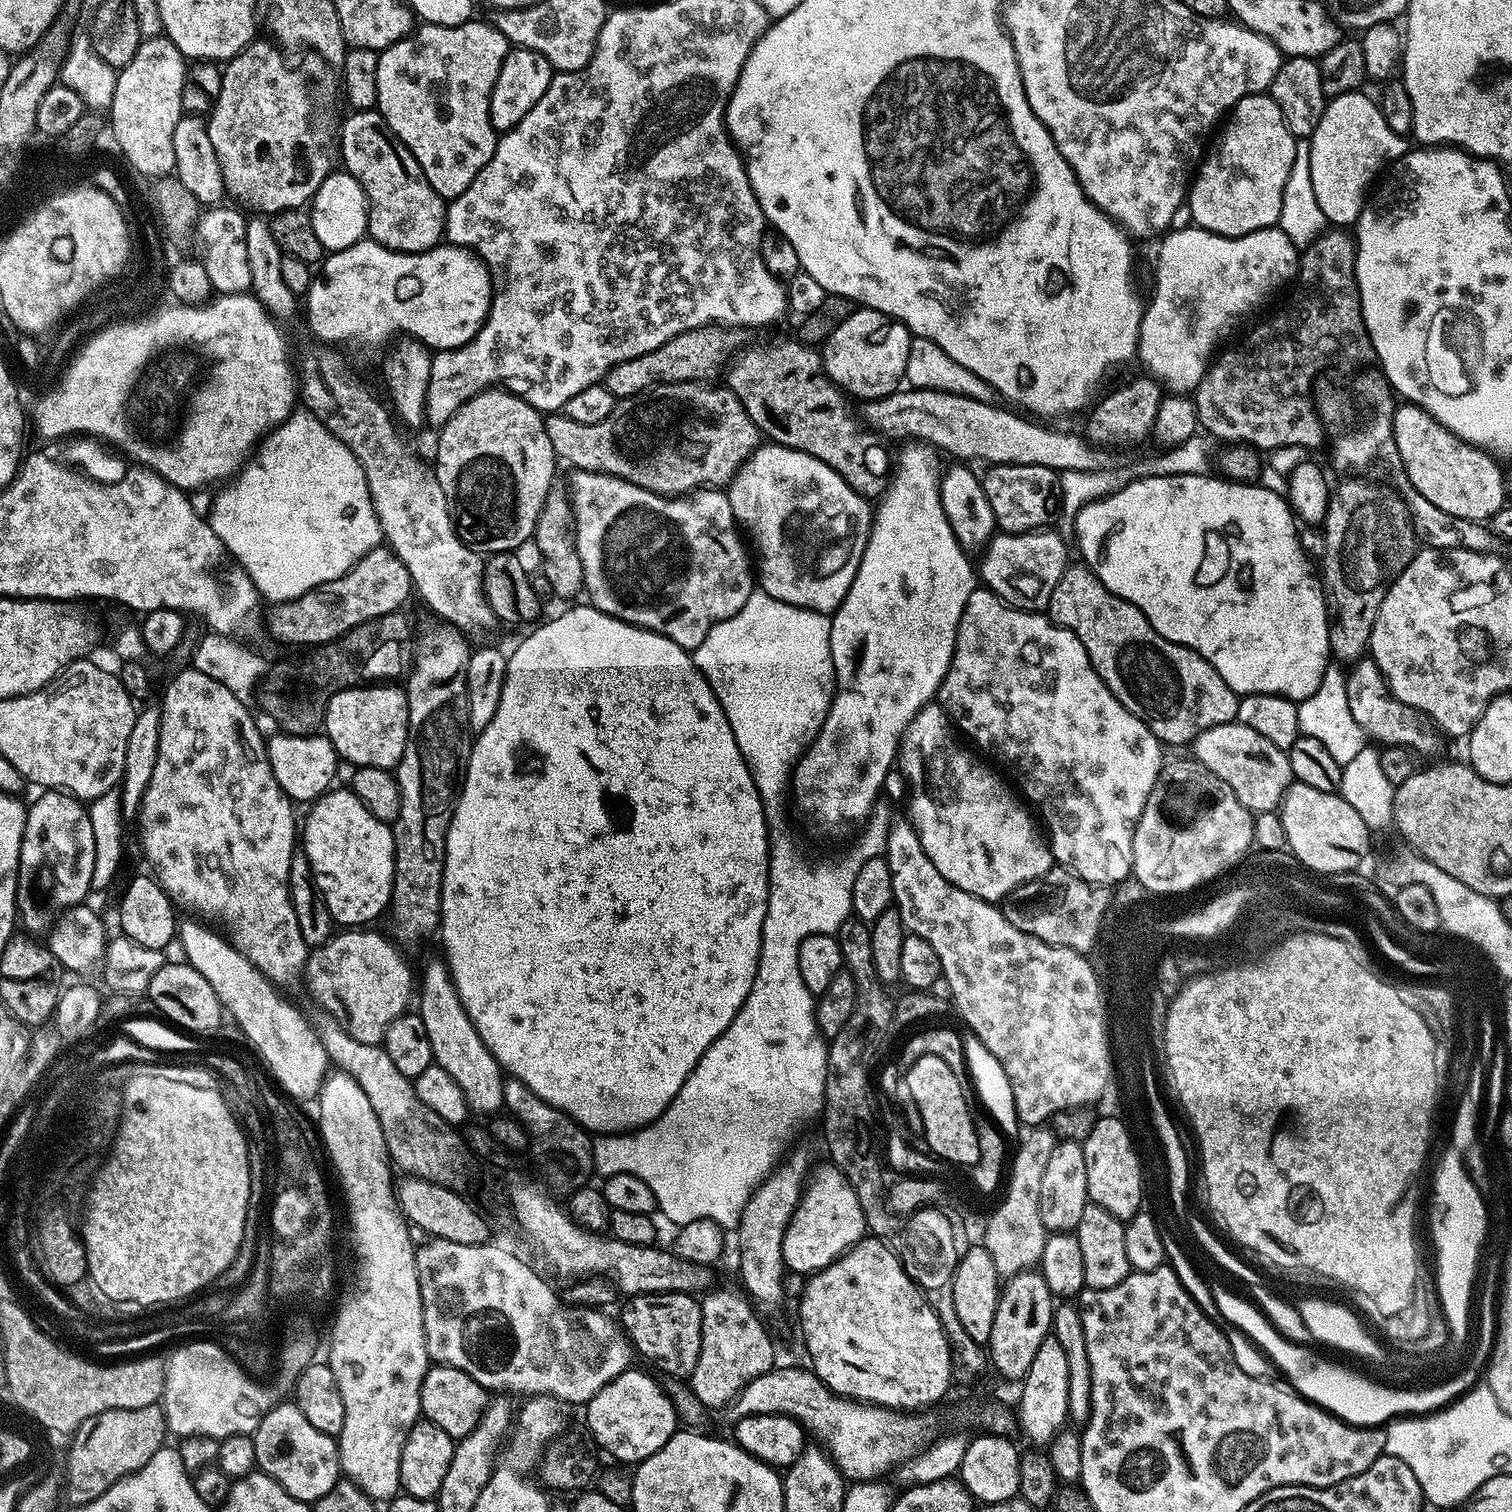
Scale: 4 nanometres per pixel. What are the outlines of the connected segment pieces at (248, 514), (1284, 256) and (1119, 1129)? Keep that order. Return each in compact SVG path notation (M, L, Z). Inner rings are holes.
M307 410L293 411L292 415L283 424L272 429L260 441L255 455L241 467L235 479L224 487L228 486L229 488L224 488L217 494L216 501L212 504L212 516L210 515L212 529L214 534L218 534L218 538L224 543L228 553L244 567L246 574L254 582L257 593L263 599L265 596L268 602L296 600L312 588L320 588L326 582L334 582L334 578L342 578L342 574L346 574L370 549L381 543L380 520L376 517L376 511L372 505L372 495L366 482L366 474L362 470L358 458L314 413Z
M1189 226L1169 231L1160 242L1156 289L1152 292L1152 301L1149 304L1147 301L1140 323L1138 360L1169 393L1192 394L1208 372L1214 353L1221 347L1220 339L1230 335L1239 326L1240 319L1250 315L1271 294L1272 288L1280 288L1295 277L1300 252L1279 226L1233 237L1216 236L1204 228Z
M1100 1116L1083 1145L1089 1201L1126 1222L1141 1211L1140 1199L1144 1196L1144 1176L1140 1173L1142 1160L1127 1126L1116 1116Z

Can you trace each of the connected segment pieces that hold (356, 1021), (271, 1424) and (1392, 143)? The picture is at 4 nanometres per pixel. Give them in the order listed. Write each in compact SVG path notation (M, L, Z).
M344 930L333 935L326 943L311 949L306 965L308 992L329 1012L331 1019L344 1027L346 1034L358 1042L383 1045L386 1026L394 1018L405 1015L408 999L414 996L414 972L408 969L406 961L400 957L401 949L391 939L379 936L372 930Z
M295 1402L273 1406L255 1432L251 1433L251 1438L254 1442L256 1468L274 1478L274 1482L278 1482L286 1494L301 1500L303 1504L315 1504L322 1494L330 1494L330 1490L334 1490L336 1483L342 1479L337 1441L322 1434L322 1430L314 1430Z
M1364 90L1334 96L1325 103L1322 122L1318 122L1308 145L1314 198L1318 198L1318 206L1322 214L1326 214L1329 225L1355 225L1373 187L1372 179L1376 175L1379 177L1389 165L1404 157L1410 148L1408 142L1405 137L1390 130L1379 103L1375 99L1371 100Z

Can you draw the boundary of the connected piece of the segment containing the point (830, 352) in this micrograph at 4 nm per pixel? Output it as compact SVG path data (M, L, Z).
M857 307L850 314L850 318L846 318L846 322L842 322L842 326L838 326L838 330L834 330L834 334L830 334L830 338L824 341L822 345L824 372L841 392L849 397L857 396L857 401L882 399L901 387L912 337L912 333L902 322L873 308Z

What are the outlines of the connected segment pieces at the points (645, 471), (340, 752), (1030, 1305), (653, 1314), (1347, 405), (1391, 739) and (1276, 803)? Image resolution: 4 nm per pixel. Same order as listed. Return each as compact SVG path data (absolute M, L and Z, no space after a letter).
M704 382L656 384L637 396L617 399L614 410L610 410L610 418L602 418L602 422L594 422L594 426L579 424L563 414L548 414L544 416L546 435L550 437L550 446L554 446L557 457L563 463L565 460L573 464L573 469L605 472L608 476L634 482L634 486L661 492L663 496L679 496L705 486L724 486L756 451L762 433L731 388L712 387L716 386Z
M361 686L347 688L334 694L324 706L323 735L334 746L337 757L341 761L349 760L356 768L374 766L375 768L395 769L400 763L402 754L406 750L408 737L408 693L403 687L388 688L392 686Z
M1038 1270L1020 1272L1001 1287L1000 1301L994 1310L994 1327L990 1329L990 1338L986 1345L994 1372L1008 1380L1023 1381L1030 1370L1030 1362L1034 1362L1034 1354L1038 1354L1038 1346L1042 1346L1044 1339L1051 1333L1053 1307L1052 1291L1046 1286L1046 1278Z
M647 1292L644 1296L627 1297L623 1302L618 1324L631 1347L635 1351L637 1348L657 1368L657 1373L665 1372L668 1378L691 1377L702 1346L700 1300L687 1292Z
M1356 372L1337 384L1324 384L1321 388L1319 385L1314 392L1314 403L1324 428L1326 449L1332 459L1333 470L1344 472L1340 474L1348 478L1367 478L1381 486L1391 486L1408 508L1417 541L1429 548L1465 548L1487 556L1503 553L1505 541L1487 523L1470 518L1454 518L1454 514L1438 510L1438 506L1426 502L1426 498L1414 490L1402 466L1402 454L1398 454L1398 446L1394 442L1394 414L1398 397L1383 372Z
M1361 658L1351 665L1346 676L1346 698L1350 698L1350 714L1354 714L1354 722L1362 726L1365 737L1372 739L1373 736L1381 740L1381 745L1397 744L1416 754L1439 750L1442 736L1436 725L1423 712L1392 696L1384 675L1372 659Z
M1233 722L1214 726L1196 736L1195 748L1195 760L1218 774L1218 778L1222 778L1222 782L1226 782L1226 786L1234 790L1238 802L1242 802L1242 806L1246 806L1253 814L1277 811L1284 801L1286 790L1294 782L1289 753L1274 746L1274 742L1266 742L1262 734L1250 730L1250 726L1245 724Z

